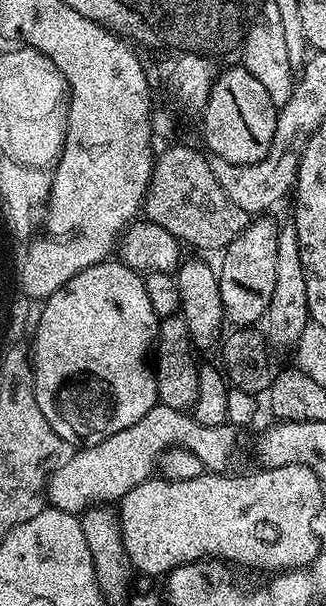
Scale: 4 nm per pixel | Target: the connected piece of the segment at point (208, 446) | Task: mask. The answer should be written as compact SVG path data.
M156 404L132 427L124 427L124 431L116 431L116 435L108 435L100 443L71 452L51 473L44 490L45 500L55 509L75 515L85 513L91 505L117 502L132 487L155 476L156 462L167 449L187 449L200 459L203 470L226 473L238 449L238 433L229 423L204 427L181 409Z

